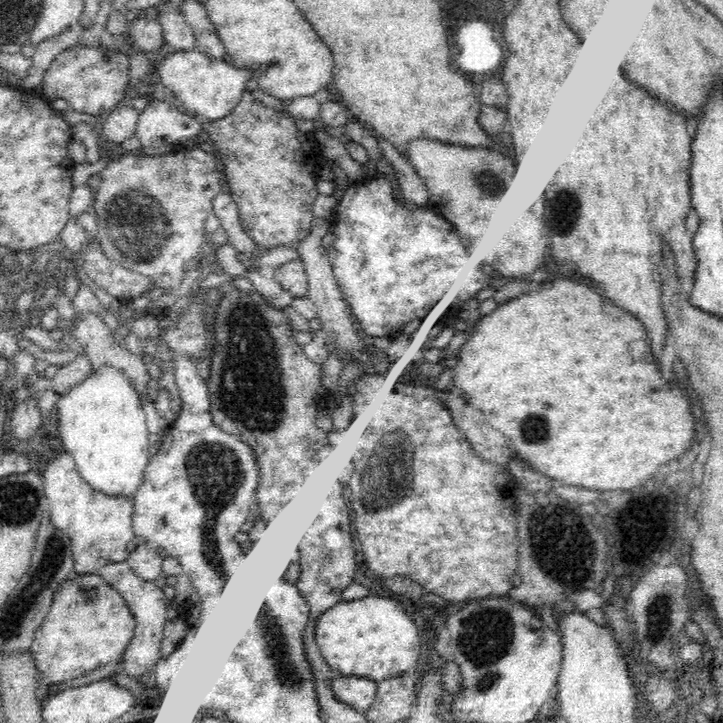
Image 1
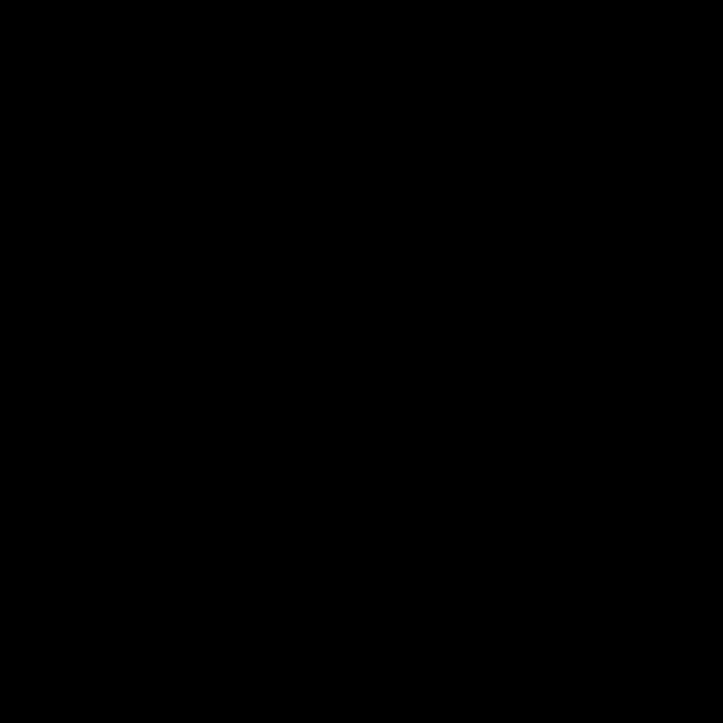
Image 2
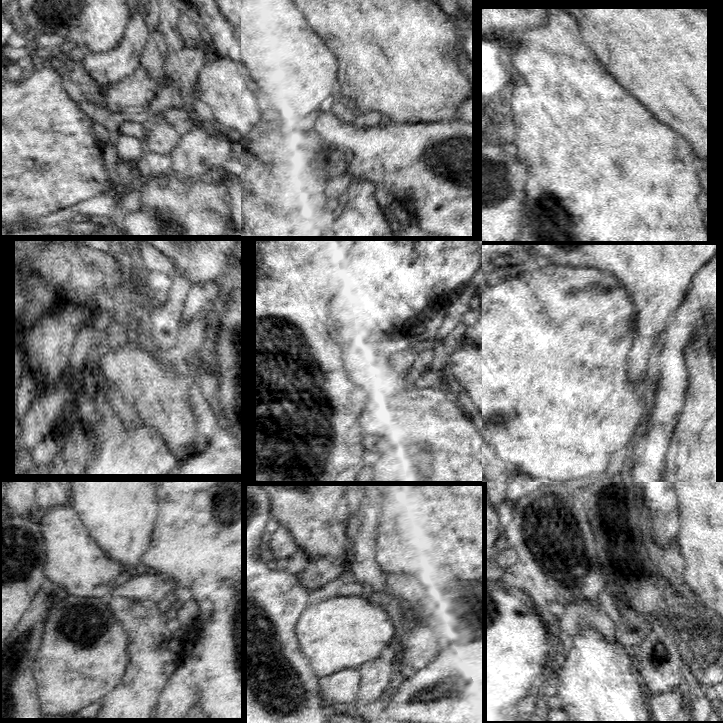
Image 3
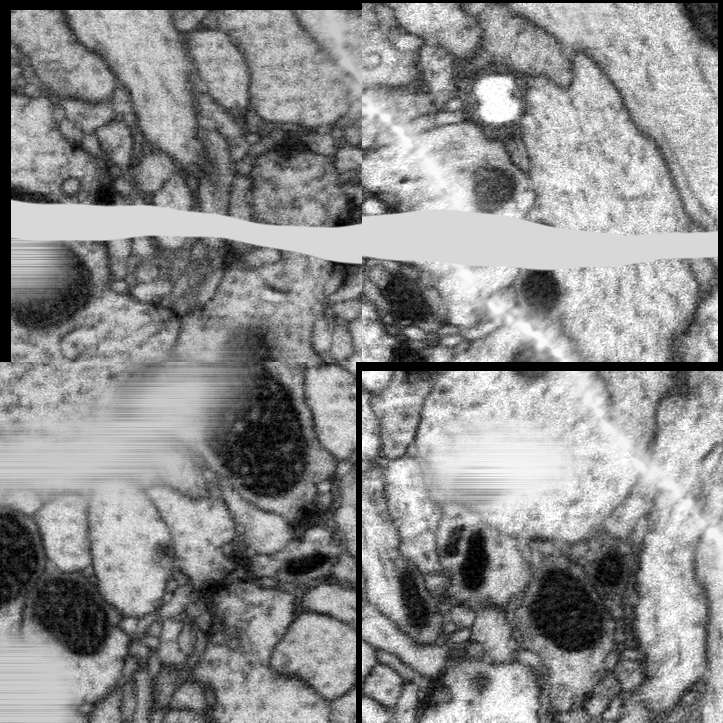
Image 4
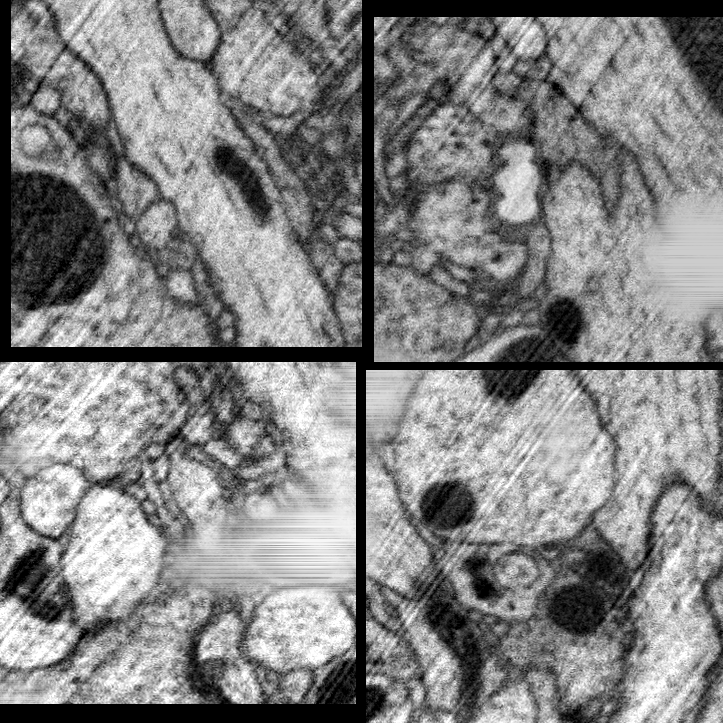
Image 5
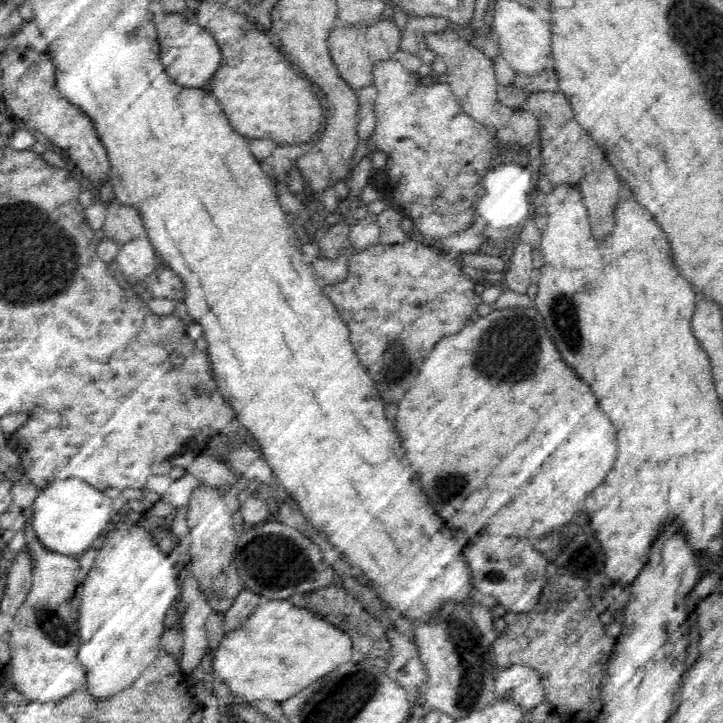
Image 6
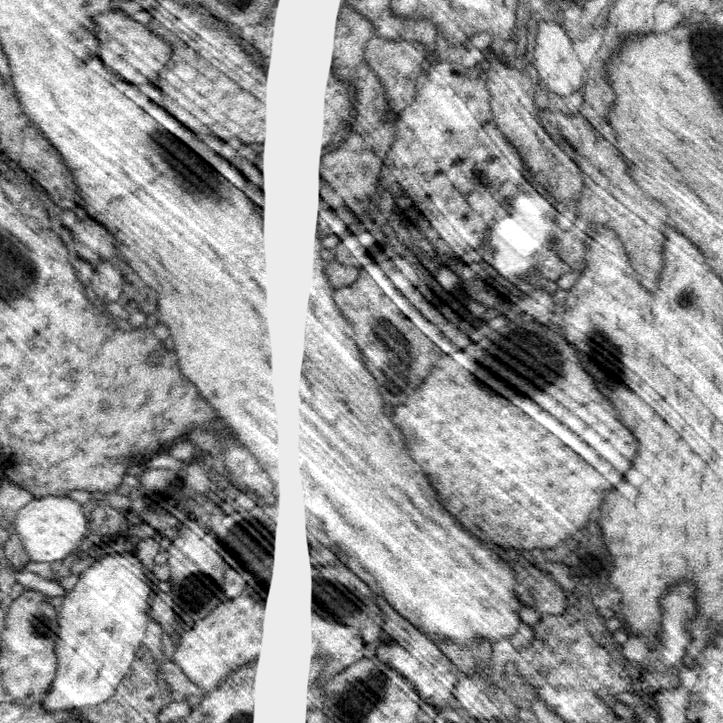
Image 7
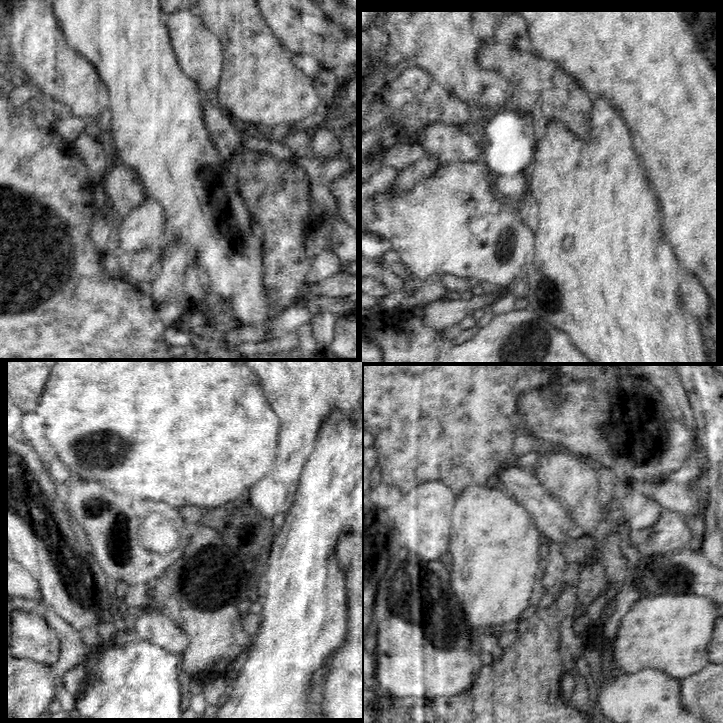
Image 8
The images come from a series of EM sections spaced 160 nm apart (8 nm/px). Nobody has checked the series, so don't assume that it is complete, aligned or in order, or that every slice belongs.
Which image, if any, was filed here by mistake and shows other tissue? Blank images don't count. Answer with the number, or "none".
none

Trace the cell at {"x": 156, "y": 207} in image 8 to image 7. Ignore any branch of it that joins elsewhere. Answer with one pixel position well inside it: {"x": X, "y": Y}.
{"x": 107, "y": 280}

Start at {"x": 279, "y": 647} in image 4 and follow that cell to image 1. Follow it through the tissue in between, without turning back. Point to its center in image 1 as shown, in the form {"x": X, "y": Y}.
{"x": 376, "y": 639}

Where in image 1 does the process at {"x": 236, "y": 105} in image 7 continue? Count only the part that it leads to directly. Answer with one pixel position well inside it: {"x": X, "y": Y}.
{"x": 261, "y": 28}

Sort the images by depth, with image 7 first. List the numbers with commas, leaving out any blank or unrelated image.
7, 6, 5, 8, 4, 3, 1

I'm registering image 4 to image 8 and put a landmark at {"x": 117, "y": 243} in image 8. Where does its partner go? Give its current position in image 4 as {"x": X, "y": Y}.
{"x": 141, "y": 266}

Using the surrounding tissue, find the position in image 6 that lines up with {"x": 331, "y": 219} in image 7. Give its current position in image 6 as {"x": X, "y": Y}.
{"x": 315, "y": 222}

